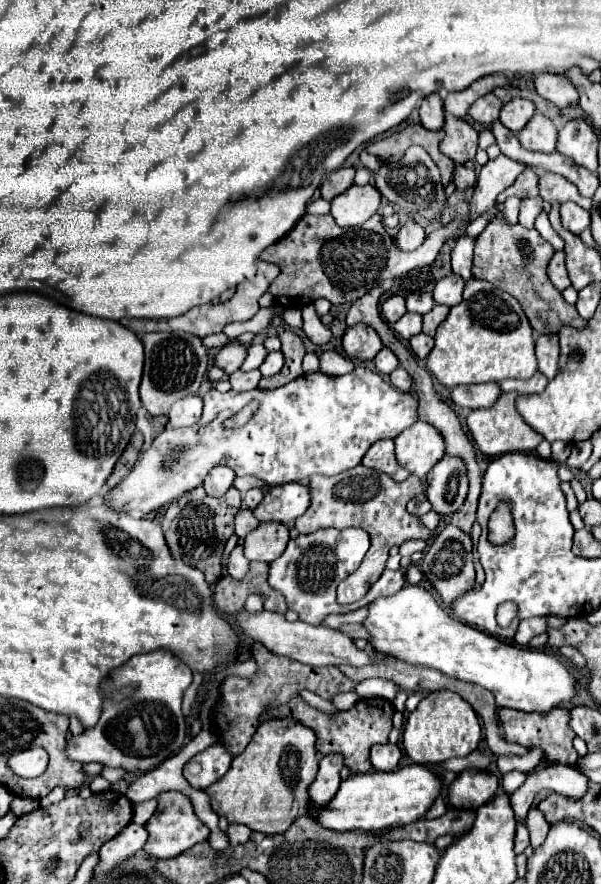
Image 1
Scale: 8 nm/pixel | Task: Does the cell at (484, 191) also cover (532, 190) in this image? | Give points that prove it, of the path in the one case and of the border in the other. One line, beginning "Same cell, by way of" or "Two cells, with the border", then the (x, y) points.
Two cells, with the border (496, 204), (497, 196), (503, 190), (512, 186), (518, 175), (522, 174), (522, 171), (533, 169)

